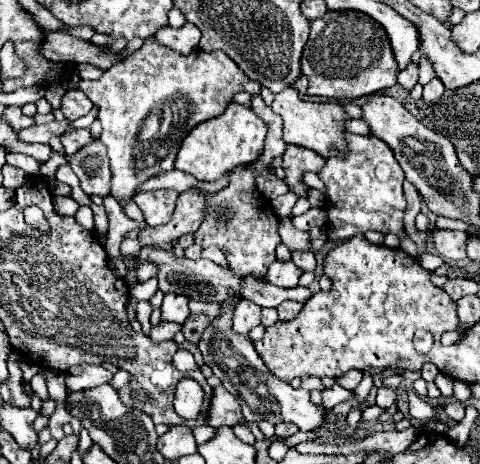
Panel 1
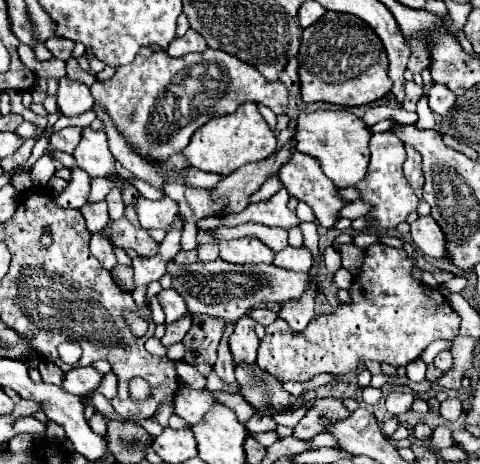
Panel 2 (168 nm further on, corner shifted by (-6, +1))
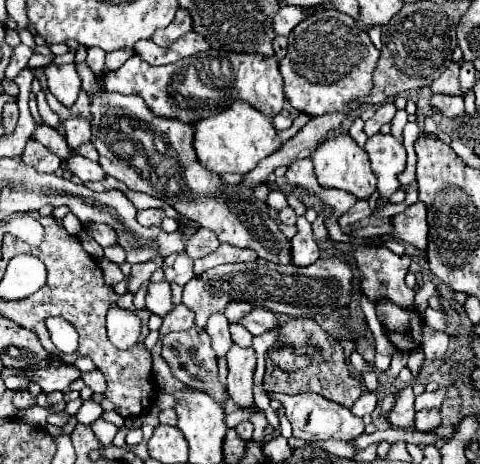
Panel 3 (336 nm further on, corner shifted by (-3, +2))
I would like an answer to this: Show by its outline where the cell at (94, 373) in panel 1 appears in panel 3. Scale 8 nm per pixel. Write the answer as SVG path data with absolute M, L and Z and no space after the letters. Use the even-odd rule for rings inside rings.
M42 366L28 380L40 384L44 392L56 392L56 390L68 390L70 384L76 378L80 378L80 374L82 372L74 366Z

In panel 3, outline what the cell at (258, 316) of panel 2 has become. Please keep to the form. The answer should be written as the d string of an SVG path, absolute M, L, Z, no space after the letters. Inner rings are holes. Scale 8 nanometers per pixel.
M232 302L232 304L228 304L228 308L226 308L226 318L228 318L228 322L238 322L240 318L244 318L244 314L250 314L252 312L252 304L248 304L248 302Z

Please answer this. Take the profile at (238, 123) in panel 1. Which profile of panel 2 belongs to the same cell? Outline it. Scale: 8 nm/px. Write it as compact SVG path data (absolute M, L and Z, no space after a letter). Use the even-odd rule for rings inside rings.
M243 103L243 107L237 107L235 113L211 119L203 127L199 127L199 131L195 131L195 135L191 137L191 143L185 147L185 153L193 167L209 173L229 175L245 163L267 159L269 155L275 153L275 149L277 139L271 133L263 115L259 113L257 105Z

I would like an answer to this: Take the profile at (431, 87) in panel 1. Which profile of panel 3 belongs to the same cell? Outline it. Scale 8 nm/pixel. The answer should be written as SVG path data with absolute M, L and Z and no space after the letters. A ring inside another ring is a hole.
M434 94L430 98L430 104L440 110L444 116L458 116L464 112L464 98L462 96L442 96L442 94Z

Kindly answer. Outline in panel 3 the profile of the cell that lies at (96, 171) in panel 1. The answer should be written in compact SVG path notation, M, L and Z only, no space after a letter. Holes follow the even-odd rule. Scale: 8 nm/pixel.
M72 118L72 120L64 120L64 134L68 140L68 146L78 152L78 148L86 142L90 142L92 136L92 128L90 122L86 122L84 118Z

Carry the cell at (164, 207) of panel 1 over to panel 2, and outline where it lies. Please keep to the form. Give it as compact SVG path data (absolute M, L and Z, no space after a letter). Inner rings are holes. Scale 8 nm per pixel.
M139 197L137 203L139 225L143 229L169 229L177 217L177 211L177 203L169 197L163 197L161 201L147 201Z

